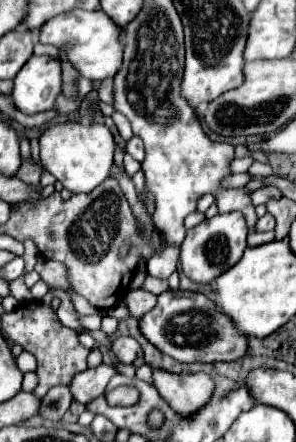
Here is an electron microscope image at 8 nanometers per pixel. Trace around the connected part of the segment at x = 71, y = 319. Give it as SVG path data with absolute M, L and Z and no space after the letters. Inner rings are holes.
M49 289L48 292L53 293L54 297L58 297L61 300L61 307L59 307L57 311L59 321L66 327L77 332L84 330L85 328L78 320L77 312L72 304L70 296L63 291L57 291L56 289Z

